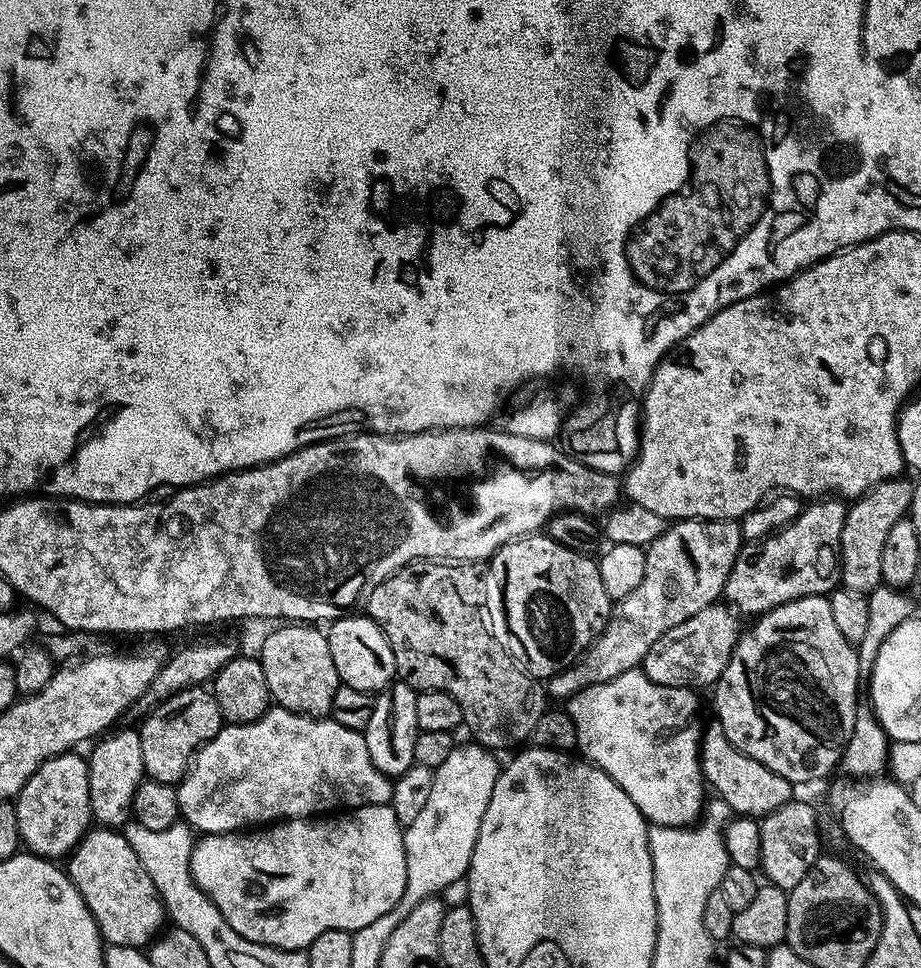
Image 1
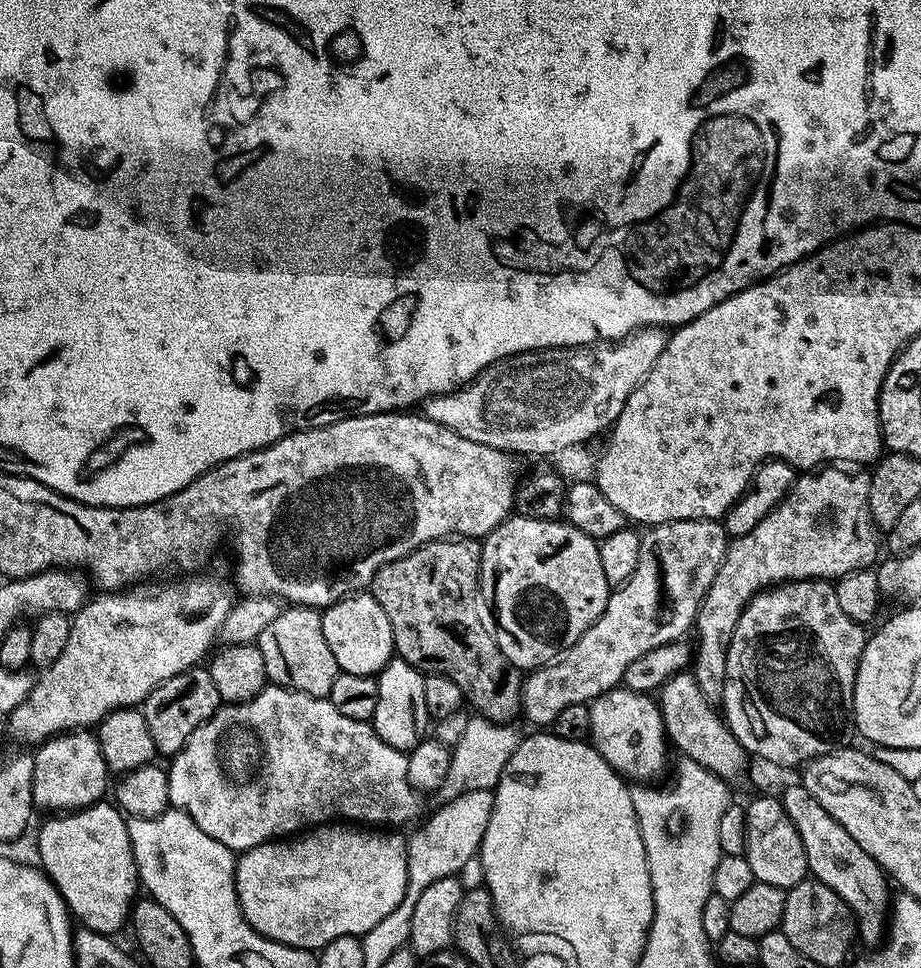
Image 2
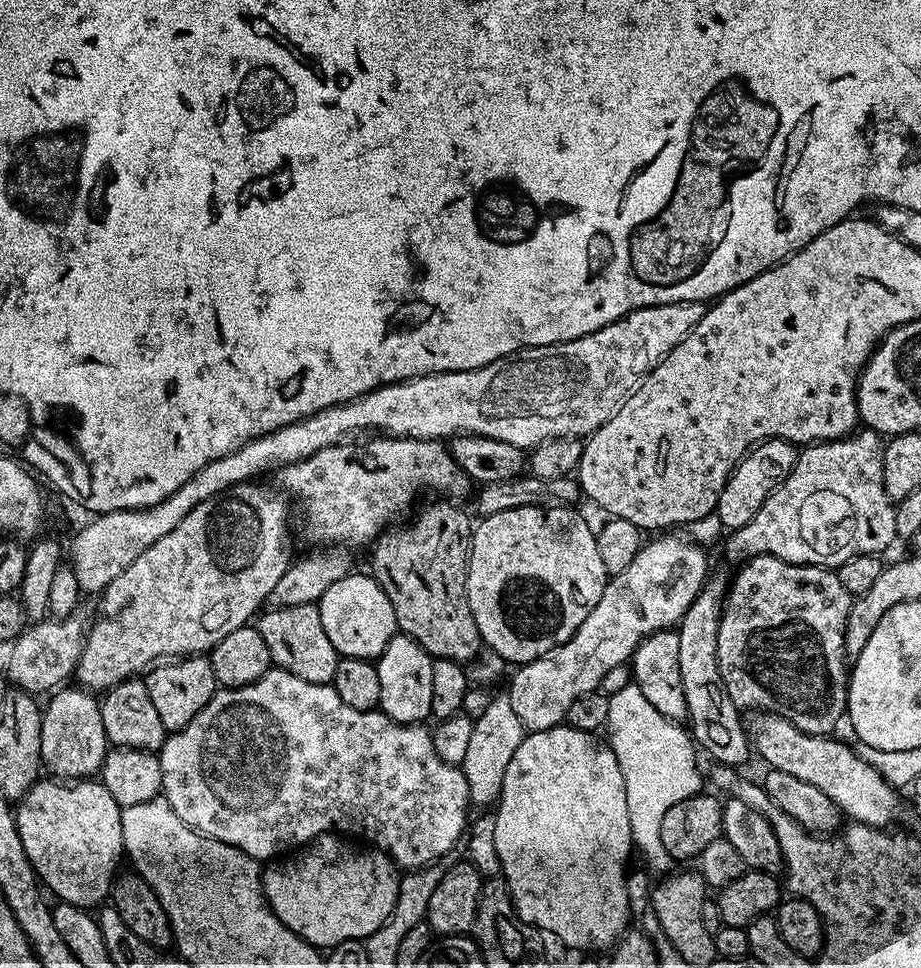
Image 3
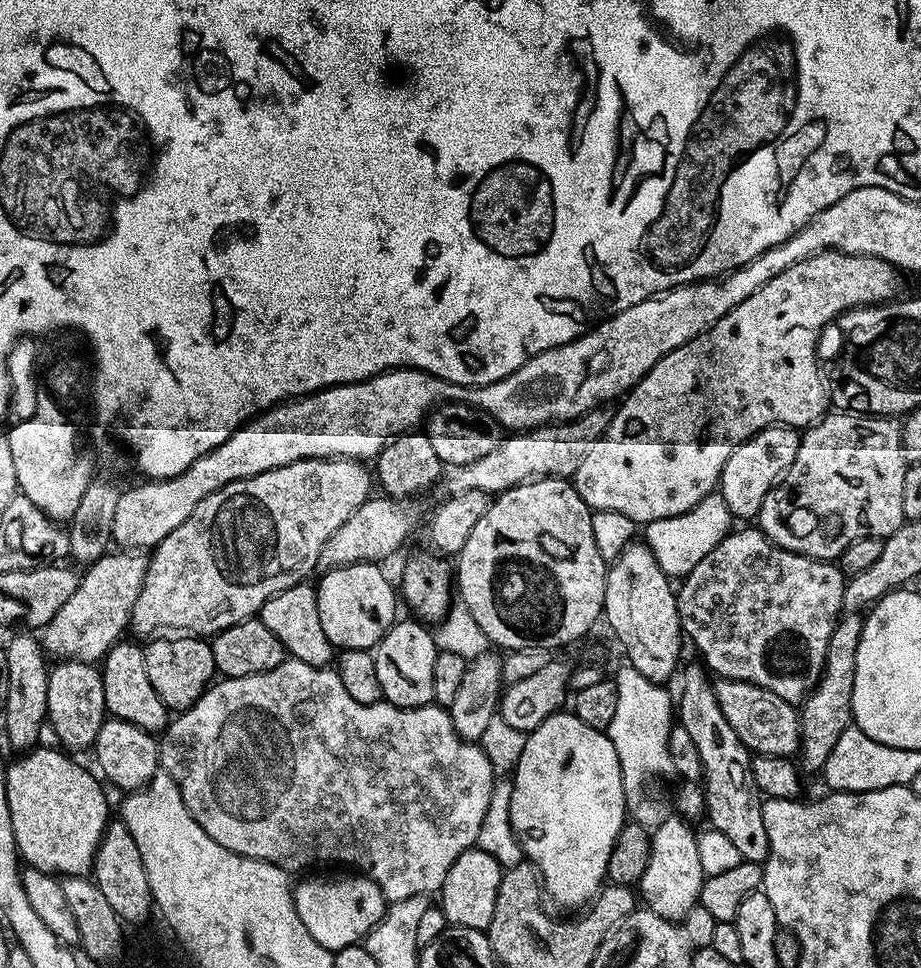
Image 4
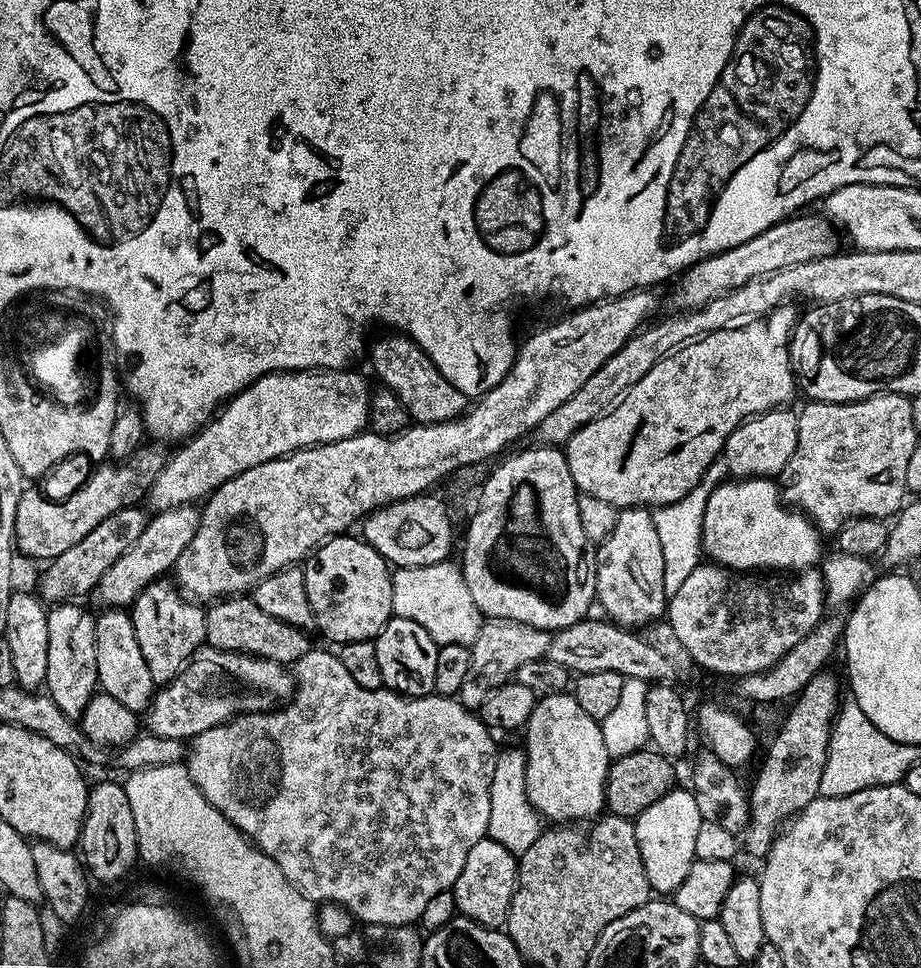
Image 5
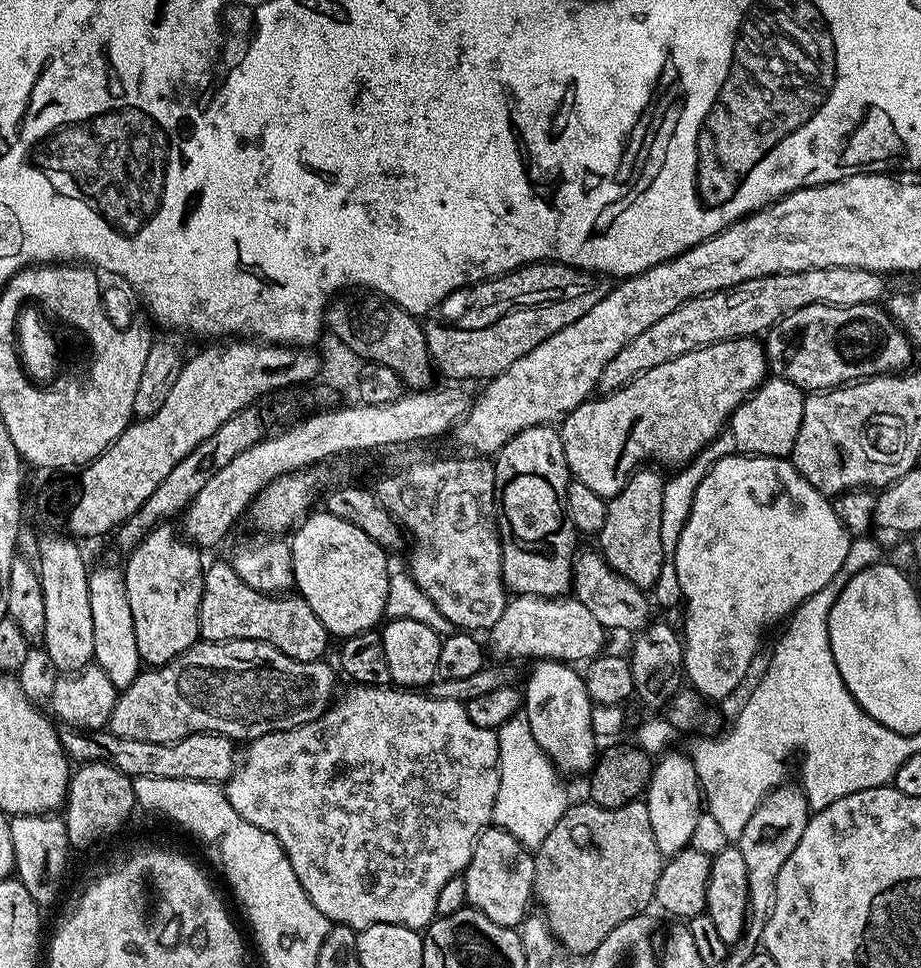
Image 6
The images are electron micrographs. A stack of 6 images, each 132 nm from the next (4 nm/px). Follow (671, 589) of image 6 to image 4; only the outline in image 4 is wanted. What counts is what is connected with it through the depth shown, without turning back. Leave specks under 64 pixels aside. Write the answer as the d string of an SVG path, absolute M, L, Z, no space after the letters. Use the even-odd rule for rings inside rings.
M717 490L702 498L698 506L686 510L686 514L643 525L642 540L667 576L683 578L690 574L690 570L694 570L694 566L698 566L698 562L702 562L702 558L706 558L706 554L710 554L710 550L714 550L714 546L718 546L718 542L726 539L733 528L734 517L730 506L726 506L726 498L722 498Z

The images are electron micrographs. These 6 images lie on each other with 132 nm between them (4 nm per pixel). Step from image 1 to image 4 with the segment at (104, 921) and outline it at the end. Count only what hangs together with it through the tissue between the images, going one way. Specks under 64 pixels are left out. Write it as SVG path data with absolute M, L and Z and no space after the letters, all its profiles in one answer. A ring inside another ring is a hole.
M43 746L25 751L21 760L14 761L6 769L6 802L10 806L10 826L14 826L14 842L25 865L51 872L60 878L88 876L96 863L100 839L104 837L104 830L110 823L108 796L104 793L105 785L95 775L92 777L78 761L71 760L67 751L59 751Z

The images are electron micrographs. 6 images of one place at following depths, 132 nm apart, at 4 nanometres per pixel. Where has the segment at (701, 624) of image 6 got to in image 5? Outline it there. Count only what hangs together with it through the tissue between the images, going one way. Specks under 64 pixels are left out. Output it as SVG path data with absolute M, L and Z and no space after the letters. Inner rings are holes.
M732 478L720 484L707 503L703 534L703 555L742 574L757 570L799 574L815 569L822 560L821 533L803 512L786 506L772 478Z

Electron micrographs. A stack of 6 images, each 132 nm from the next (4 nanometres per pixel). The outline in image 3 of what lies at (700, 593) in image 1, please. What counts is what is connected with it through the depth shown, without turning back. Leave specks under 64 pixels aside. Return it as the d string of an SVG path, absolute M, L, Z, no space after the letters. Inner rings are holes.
M676 534L657 535L660 536L657 540L652 540L649 544L647 541L647 543L640 547L638 554L634 558L634 562L630 562L630 566L626 566L626 570L615 573L615 575L609 579L607 586L602 590L602 598L598 598L598 606L594 606L594 610L590 610L590 614L586 614L586 622L582 622L582 626L578 626L578 630L565 644L558 646L554 650L550 650L546 654L542 654L542 658L534 658L528 664L519 665L519 667L513 671L516 673L513 674L512 681L508 684L506 695L514 708L514 713L518 716L518 721L521 722L525 730L528 732L541 732L542 730L550 730L551 728L563 725L570 710L570 702L574 702L574 698L582 698L582 694L590 694L591 692L597 691L602 682L602 678L604 678L614 666L628 664L633 654L636 653L636 647L650 634L672 630L679 625L680 619L686 614L686 610L694 602L694 598L700 592L701 588L704 587L706 581L709 579L710 573L708 573L708 556L704 553L707 551L691 539L683 538L684 540L679 540L678 537L672 535Z

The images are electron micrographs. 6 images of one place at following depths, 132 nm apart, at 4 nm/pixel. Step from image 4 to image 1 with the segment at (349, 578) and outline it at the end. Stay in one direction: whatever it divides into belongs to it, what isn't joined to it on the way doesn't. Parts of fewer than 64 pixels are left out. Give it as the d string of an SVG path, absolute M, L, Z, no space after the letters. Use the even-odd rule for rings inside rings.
M345 614L338 620L331 621L327 629L330 654L334 658L334 670L338 670L341 684L354 686L354 690L362 690L379 694L393 683L396 676L394 650L386 638L386 634L367 614Z

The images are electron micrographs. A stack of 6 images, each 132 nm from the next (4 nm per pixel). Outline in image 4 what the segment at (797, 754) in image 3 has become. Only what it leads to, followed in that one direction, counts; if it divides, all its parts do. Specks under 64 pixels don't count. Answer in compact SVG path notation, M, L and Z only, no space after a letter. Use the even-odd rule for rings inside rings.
M717 679L714 684L718 706L726 714L726 722L734 726L734 734L746 745L749 753L761 756L795 757L801 749L800 718L790 702L778 698L762 686L741 680Z

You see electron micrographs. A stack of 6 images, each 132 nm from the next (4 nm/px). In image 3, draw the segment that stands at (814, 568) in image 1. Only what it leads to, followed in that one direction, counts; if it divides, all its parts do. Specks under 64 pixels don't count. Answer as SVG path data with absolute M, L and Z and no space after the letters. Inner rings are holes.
M860 430L842 440L825 440L805 447L796 457L794 470L780 483L778 490L762 502L762 510L758 510L746 526L735 529L728 541L723 541L725 554L735 562L754 556L773 556L782 558L782 562L813 564L833 570L855 556L884 554L892 543L897 543L898 537L894 526L894 501L886 494L882 482L883 457L881 437L871 430ZM715 578L709 579L694 598L694 602L686 610L675 629L678 634L678 674L682 674L682 694L688 707L687 723L690 725L690 735L697 745L713 760L721 762L737 762L750 756L750 745L745 721L741 709L730 698L726 690L726 682L722 682L722 674L718 666L718 626L720 613L724 611L726 584Z

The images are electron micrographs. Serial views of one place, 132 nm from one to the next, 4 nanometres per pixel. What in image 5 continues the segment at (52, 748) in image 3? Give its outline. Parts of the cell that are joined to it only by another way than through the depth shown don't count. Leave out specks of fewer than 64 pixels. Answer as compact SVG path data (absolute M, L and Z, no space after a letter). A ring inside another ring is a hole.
M65 602L48 608L46 630L50 630L50 646L46 650L46 678L43 687L46 694L62 710L73 718L84 715L90 698L96 695L98 678L98 650L96 649L96 621L93 613L79 608L76 602Z

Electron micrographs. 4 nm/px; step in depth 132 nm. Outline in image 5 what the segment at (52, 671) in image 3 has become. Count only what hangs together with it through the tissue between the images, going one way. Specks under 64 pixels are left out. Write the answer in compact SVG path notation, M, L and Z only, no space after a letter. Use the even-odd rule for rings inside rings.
M191 504L155 513L149 519L146 530L142 530L138 542L134 542L134 546L126 550L126 554L122 554L122 558L118 558L118 562L114 562L114 566L110 566L106 574L102 574L98 597L100 596L101 602L104 603L103 607L127 609L136 603L136 598L144 587L156 583L168 574L176 563L179 565L198 530L200 514L201 509Z

